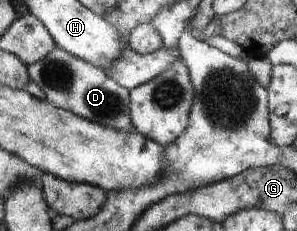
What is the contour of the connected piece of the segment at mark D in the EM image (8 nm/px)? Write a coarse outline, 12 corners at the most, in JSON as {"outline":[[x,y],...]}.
{"outline":[[57,46],[29,66],[50,104],[136,130],[131,90]]}

